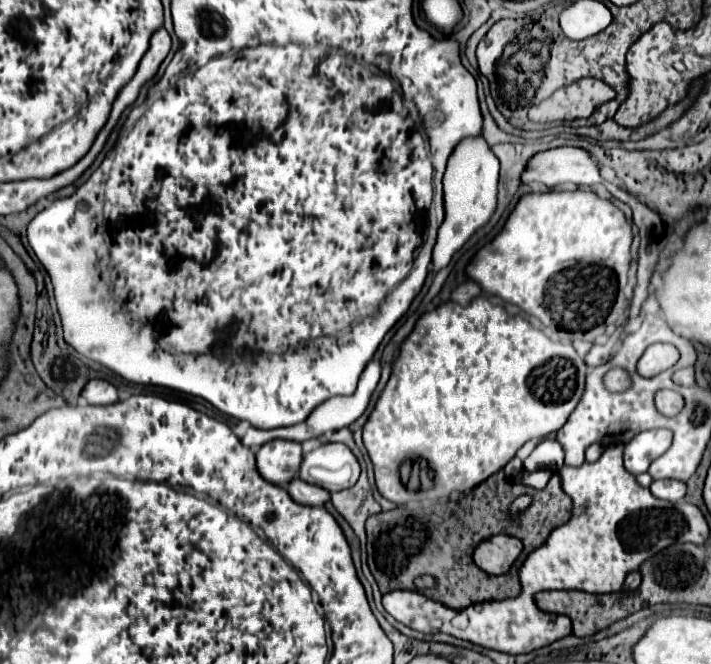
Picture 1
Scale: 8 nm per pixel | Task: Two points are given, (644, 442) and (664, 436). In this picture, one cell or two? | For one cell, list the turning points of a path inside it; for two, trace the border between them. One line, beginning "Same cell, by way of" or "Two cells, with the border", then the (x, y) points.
Same cell, by way of (645, 443)

